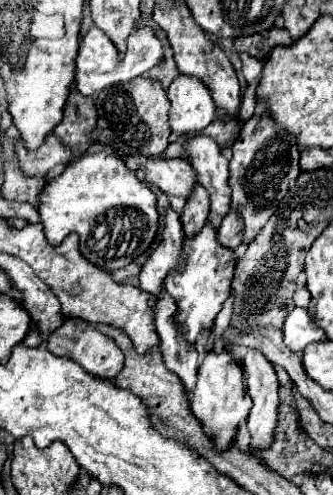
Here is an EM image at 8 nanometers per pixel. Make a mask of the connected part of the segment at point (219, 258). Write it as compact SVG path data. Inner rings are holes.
M208 221L196 237L192 239L186 237L184 239L186 265L180 273L170 273L164 281L166 293L170 293L176 301L174 323L188 345L194 345L198 335L202 335L202 331L208 331L214 325L214 317L220 313L222 303L230 297L230 279L234 275L236 259L232 251L218 251L214 231L216 227Z

